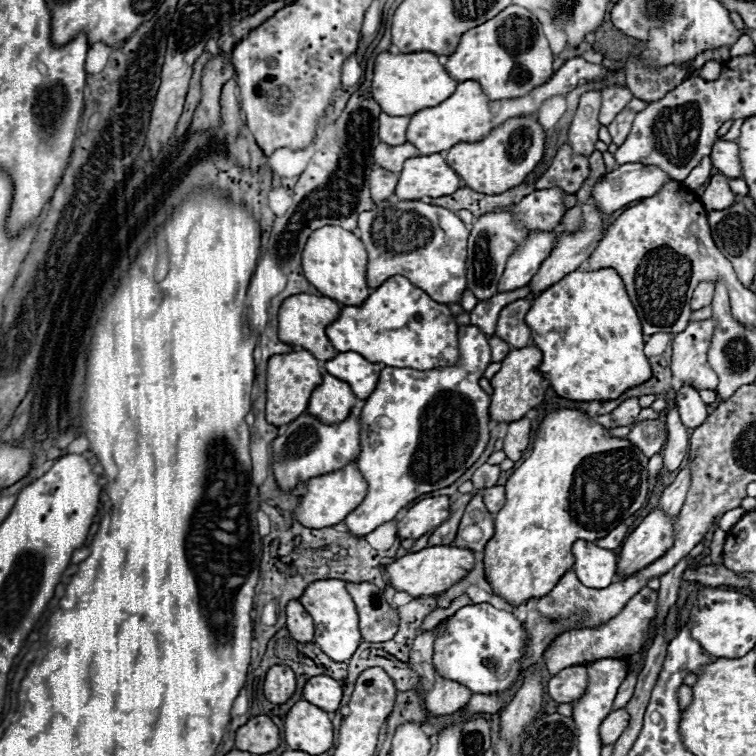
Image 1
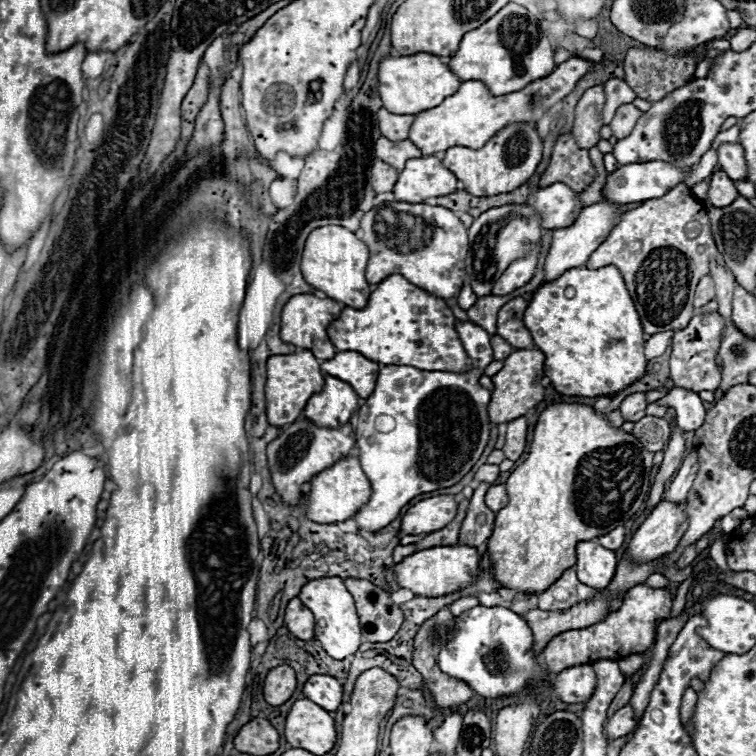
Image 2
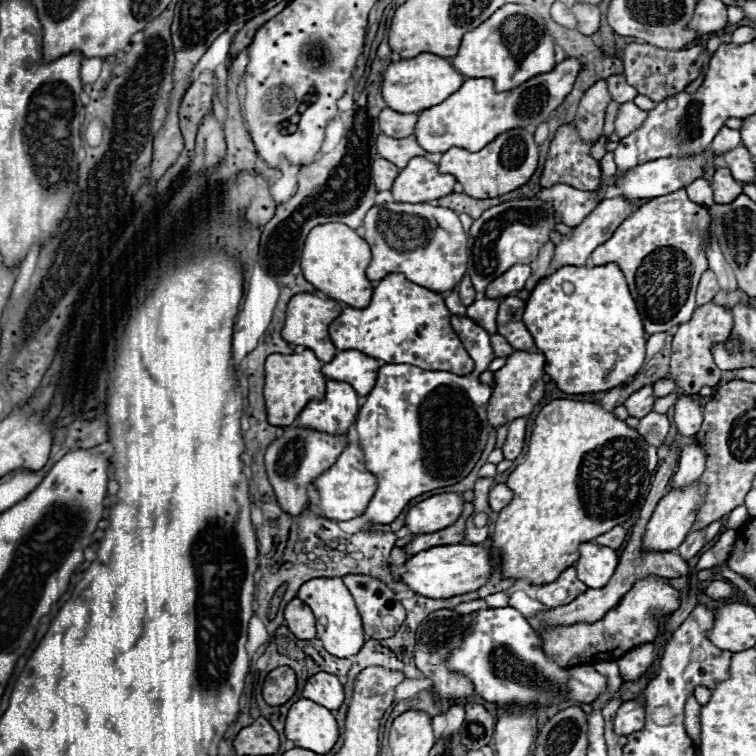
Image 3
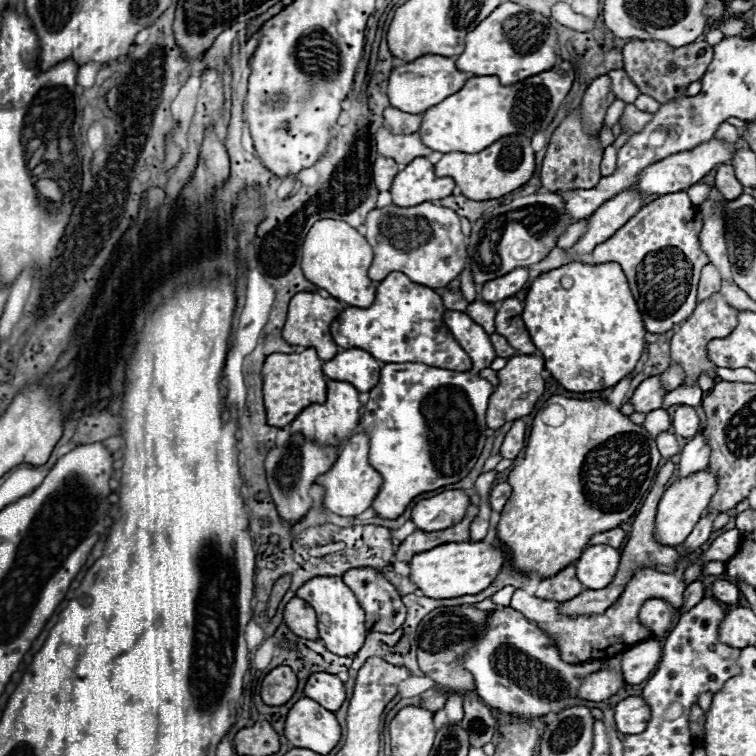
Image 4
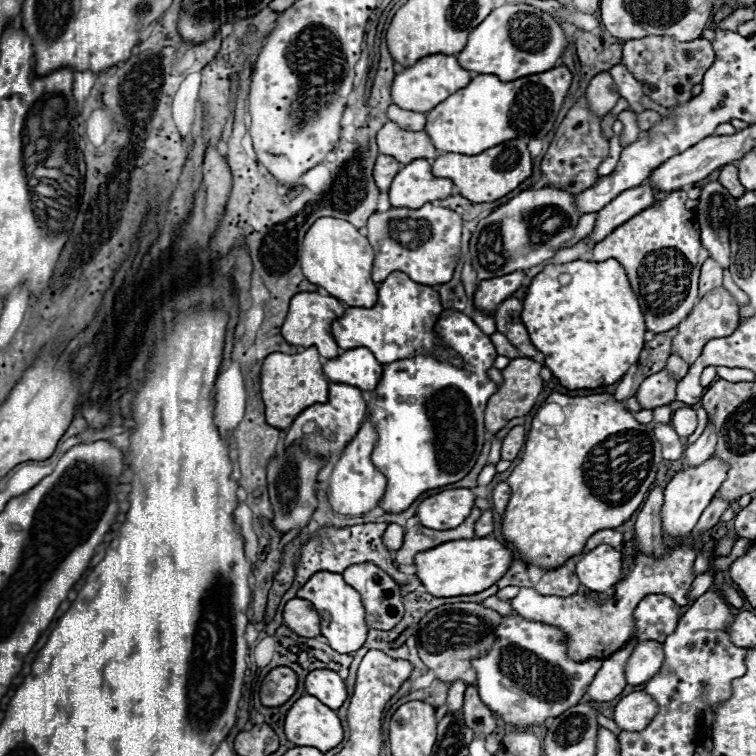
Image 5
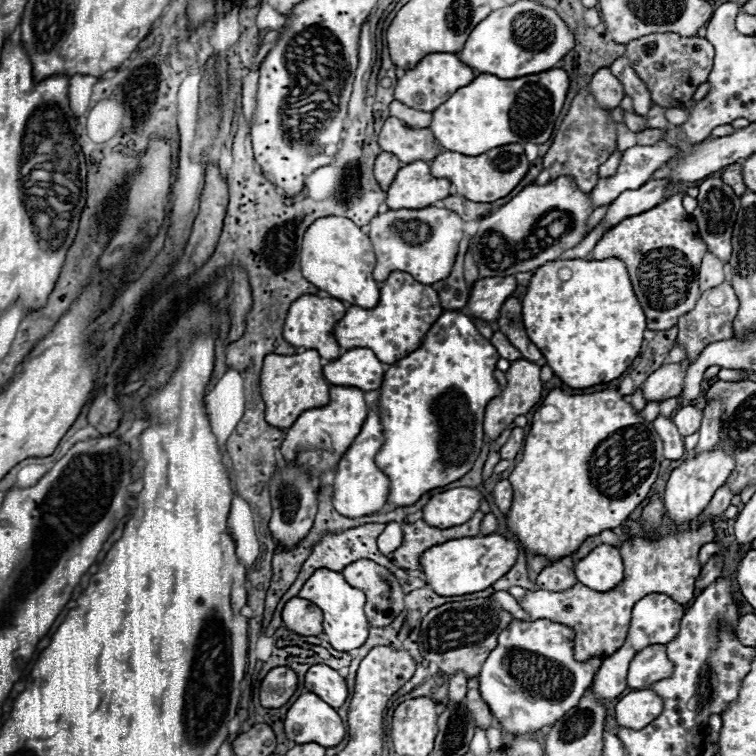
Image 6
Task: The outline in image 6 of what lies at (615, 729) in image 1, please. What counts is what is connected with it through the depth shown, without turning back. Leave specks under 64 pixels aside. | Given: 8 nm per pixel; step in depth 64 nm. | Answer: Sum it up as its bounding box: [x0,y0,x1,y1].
[616,690,662,730]

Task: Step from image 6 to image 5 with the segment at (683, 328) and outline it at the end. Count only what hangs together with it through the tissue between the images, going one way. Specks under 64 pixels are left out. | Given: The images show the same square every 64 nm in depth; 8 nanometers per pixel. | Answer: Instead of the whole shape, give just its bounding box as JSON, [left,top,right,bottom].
[672,286,740,366]

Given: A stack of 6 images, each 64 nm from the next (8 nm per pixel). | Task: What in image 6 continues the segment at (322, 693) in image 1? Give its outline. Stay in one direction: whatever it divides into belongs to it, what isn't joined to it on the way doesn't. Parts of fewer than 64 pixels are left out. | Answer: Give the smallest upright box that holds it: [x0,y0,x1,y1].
[306,666,348,708]

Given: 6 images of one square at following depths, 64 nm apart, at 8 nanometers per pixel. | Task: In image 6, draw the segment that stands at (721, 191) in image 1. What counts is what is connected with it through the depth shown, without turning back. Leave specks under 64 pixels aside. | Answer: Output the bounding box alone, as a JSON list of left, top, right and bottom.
[722,162,746,196]

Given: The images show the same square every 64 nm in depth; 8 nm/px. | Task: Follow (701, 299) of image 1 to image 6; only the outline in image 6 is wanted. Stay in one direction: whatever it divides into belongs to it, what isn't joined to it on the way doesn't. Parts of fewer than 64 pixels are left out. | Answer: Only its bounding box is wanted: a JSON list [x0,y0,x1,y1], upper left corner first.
[698,254,724,290]

